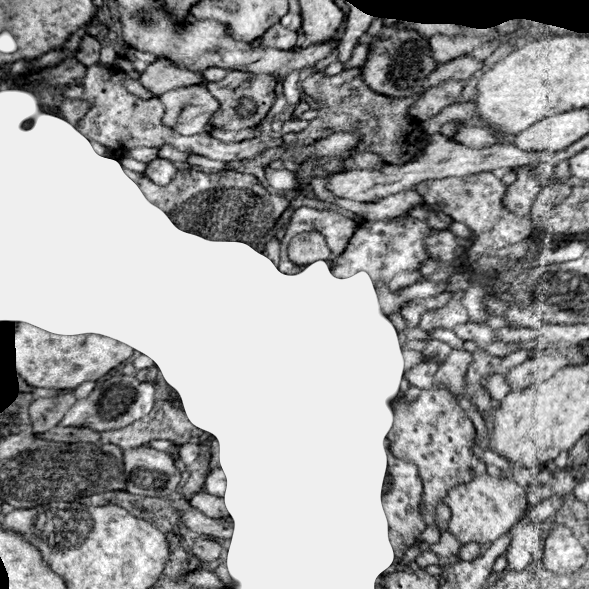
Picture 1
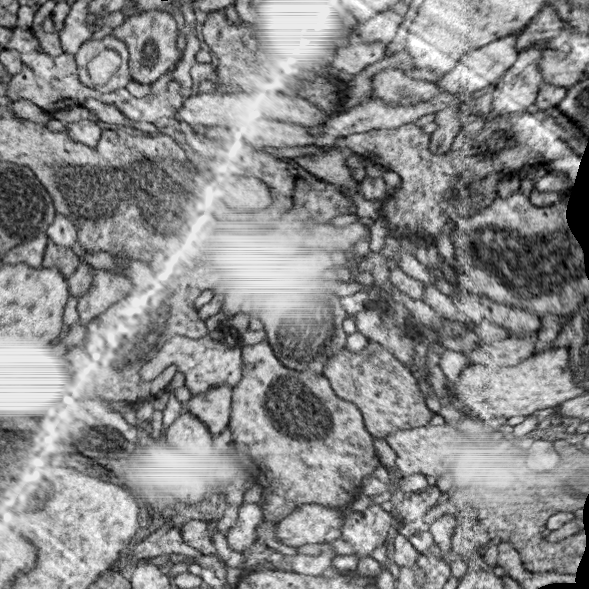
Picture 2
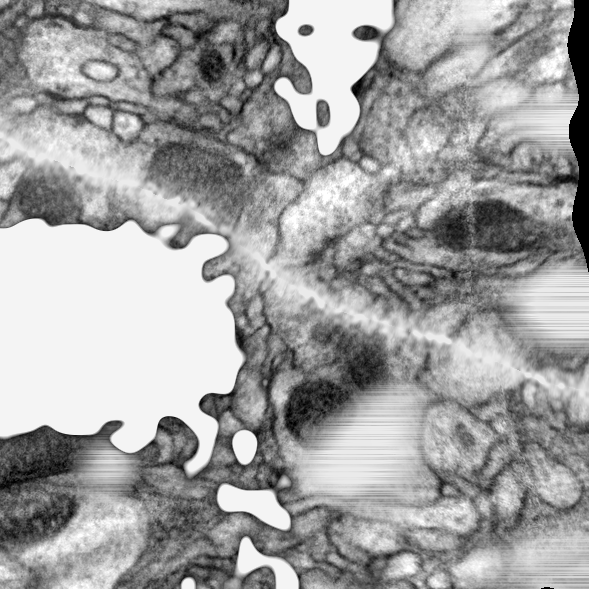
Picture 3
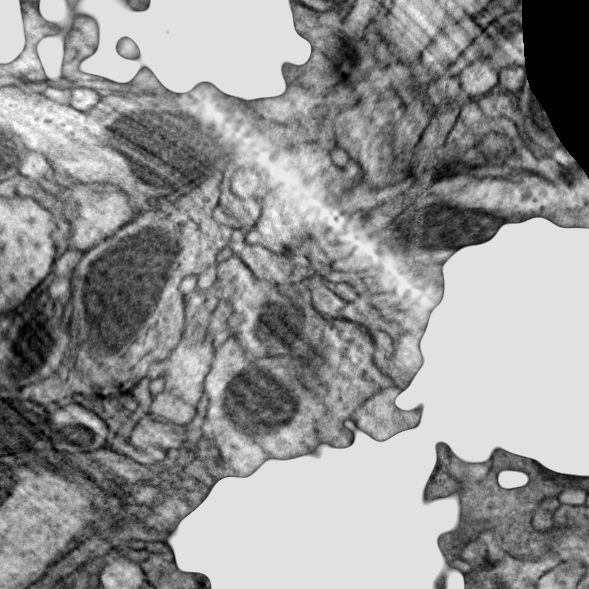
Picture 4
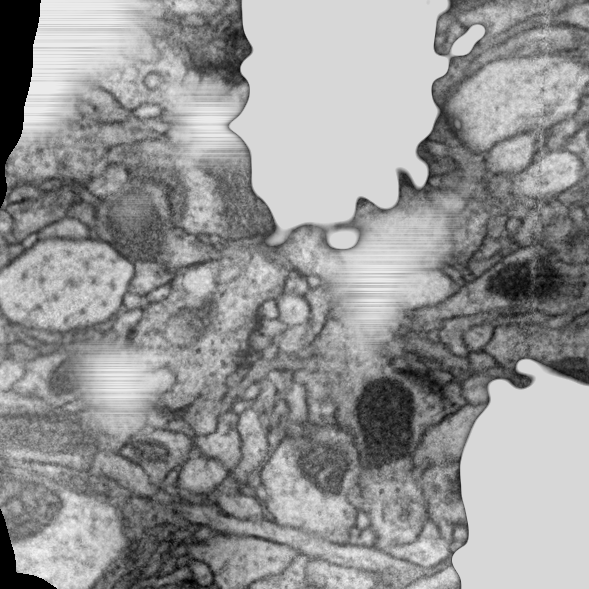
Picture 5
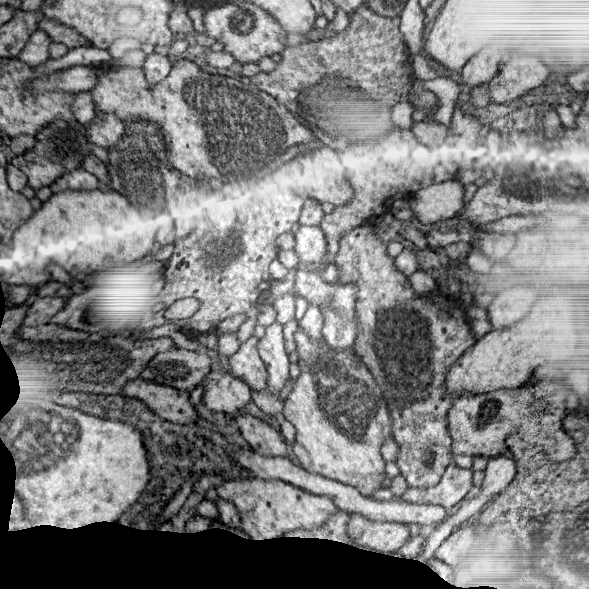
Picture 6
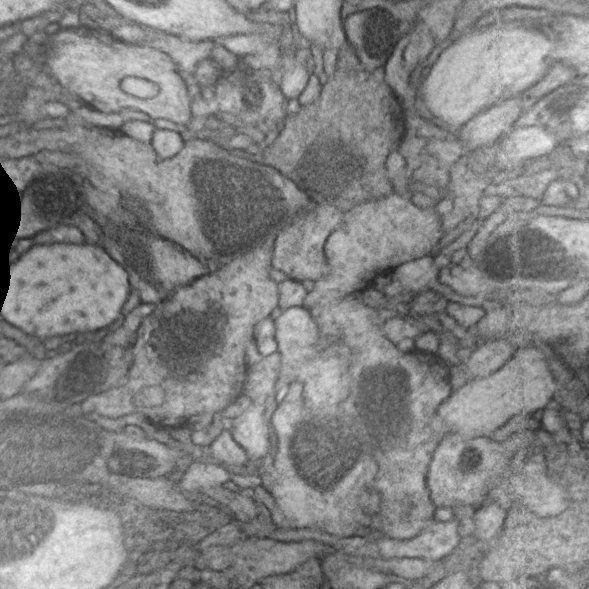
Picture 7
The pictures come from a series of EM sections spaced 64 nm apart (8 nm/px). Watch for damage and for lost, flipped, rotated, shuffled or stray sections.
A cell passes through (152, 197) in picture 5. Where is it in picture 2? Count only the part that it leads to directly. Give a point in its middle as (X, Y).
(107, 290)

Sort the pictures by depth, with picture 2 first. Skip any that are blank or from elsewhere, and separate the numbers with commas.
2, 1, 4, 3, 7, 6, 5

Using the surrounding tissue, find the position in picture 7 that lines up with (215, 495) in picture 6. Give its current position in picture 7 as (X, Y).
(192, 562)

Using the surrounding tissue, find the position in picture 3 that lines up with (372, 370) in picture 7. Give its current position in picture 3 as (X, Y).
(351, 336)

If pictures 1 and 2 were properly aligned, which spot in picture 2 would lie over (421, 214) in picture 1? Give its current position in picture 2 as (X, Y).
(355, 166)

